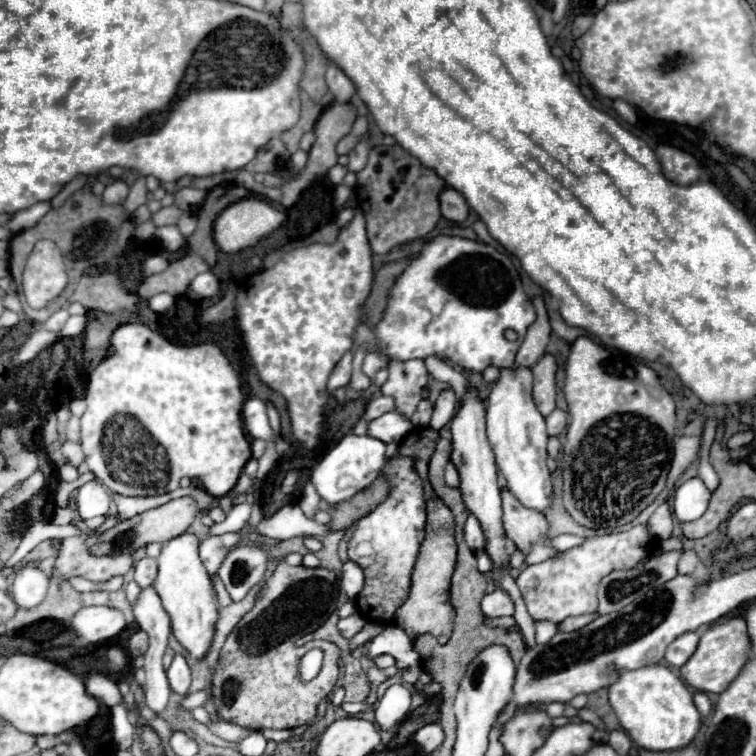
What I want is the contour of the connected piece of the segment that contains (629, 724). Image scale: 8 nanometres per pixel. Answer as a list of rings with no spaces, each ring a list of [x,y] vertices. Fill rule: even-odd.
[[[646,666],[642,670],[620,670],[620,680],[610,686],[610,706],[622,728],[640,748],[670,752],[686,748],[700,730],[702,716],[694,706],[692,692],[666,666]]]

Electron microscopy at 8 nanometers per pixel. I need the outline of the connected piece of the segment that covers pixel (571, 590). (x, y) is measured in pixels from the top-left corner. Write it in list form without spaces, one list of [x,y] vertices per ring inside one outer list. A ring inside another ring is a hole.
[[[646,524],[634,526],[620,534],[606,534],[588,538],[584,544],[560,552],[546,562],[528,566],[520,572],[516,584],[524,596],[530,616],[538,620],[550,620],[560,624],[568,616],[580,616],[594,612],[598,608],[598,582],[614,570],[630,570],[640,560],[644,560],[654,546],[654,536],[648,532]]]

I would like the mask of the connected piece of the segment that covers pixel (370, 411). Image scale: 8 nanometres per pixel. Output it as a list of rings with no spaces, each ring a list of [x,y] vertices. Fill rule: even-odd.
[[[378,396],[378,398],[370,400],[364,416],[366,416],[366,420],[374,420],[374,418],[378,418],[378,416],[382,416],[394,408],[396,408],[396,402],[392,396]]]

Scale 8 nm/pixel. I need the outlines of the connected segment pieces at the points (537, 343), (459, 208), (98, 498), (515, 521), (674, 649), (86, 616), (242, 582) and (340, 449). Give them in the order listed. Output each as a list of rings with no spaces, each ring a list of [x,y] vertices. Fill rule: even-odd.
[[[534,298],[532,302],[536,308],[536,322],[528,328],[528,334],[516,354],[514,366],[530,366],[532,368],[538,362],[538,358],[542,358],[544,348],[550,338],[550,322],[548,322],[544,302],[542,302],[542,298]]]
[[[452,188],[442,190],[442,194],[440,194],[440,210],[442,210],[442,216],[452,220],[452,222],[464,222],[468,218],[468,214],[470,214],[470,208],[468,208],[464,196],[458,194]]]
[[[88,482],[78,488],[76,494],[76,504],[78,512],[82,518],[96,518],[96,516],[106,516],[108,514],[108,504],[110,504],[110,494],[108,488],[100,482]]]
[[[506,488],[500,490],[502,496],[502,528],[506,536],[524,552],[530,552],[530,544],[536,540],[548,540],[548,522],[538,510],[522,506]]]
[[[686,632],[682,636],[678,636],[666,650],[666,660],[672,664],[672,666],[682,666],[696,650],[698,646],[698,640],[700,640],[700,634],[698,632]]]
[[[84,606],[70,620],[70,628],[76,634],[74,644],[78,646],[110,640],[124,626],[126,622],[124,622],[122,612],[108,606]]]
[[[238,546],[228,552],[224,564],[218,570],[218,576],[234,602],[242,600],[248,590],[262,580],[266,564],[268,556],[258,546]]]
[[[346,434],[336,448],[332,448],[314,468],[312,472],[312,482],[320,494],[330,506],[344,502],[352,498],[356,492],[364,490],[370,486],[378,474],[382,472],[386,464],[386,444],[382,440],[376,440],[372,436],[356,436],[356,434]]]

